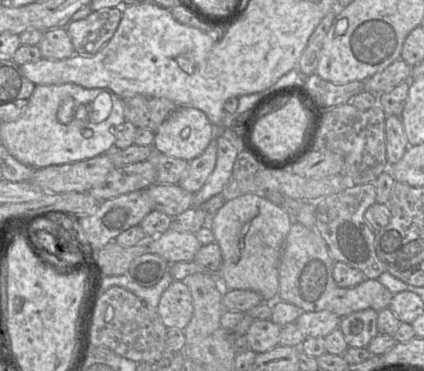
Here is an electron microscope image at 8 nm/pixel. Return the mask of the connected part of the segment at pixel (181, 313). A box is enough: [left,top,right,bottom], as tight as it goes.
[156,281,193,330]

